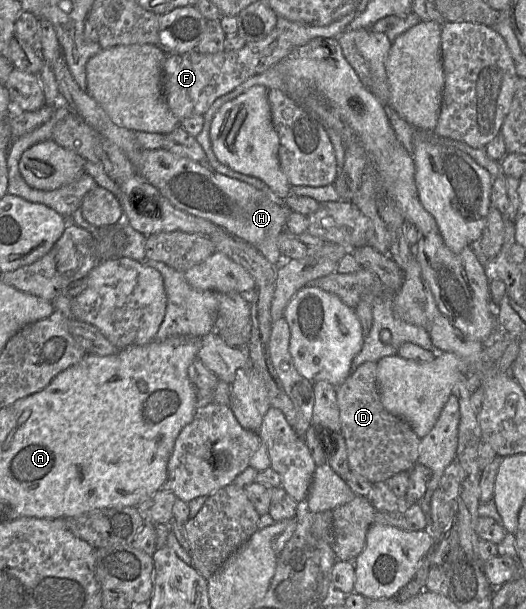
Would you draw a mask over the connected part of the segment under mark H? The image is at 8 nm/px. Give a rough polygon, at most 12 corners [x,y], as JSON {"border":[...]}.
{"border":[[164,149],[138,173],[175,208],[272,264],[292,211],[269,190]]}

